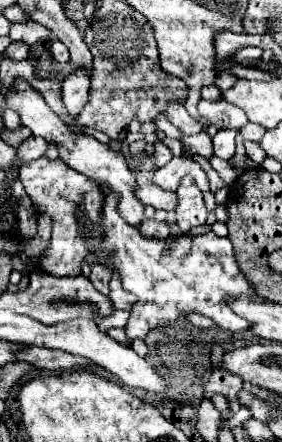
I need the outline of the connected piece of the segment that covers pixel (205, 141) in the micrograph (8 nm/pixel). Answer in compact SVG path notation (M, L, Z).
M200 132L200 134L194 134L194 136L182 136L180 142L192 154L202 156L206 160L212 158L212 138L208 136L208 132Z

